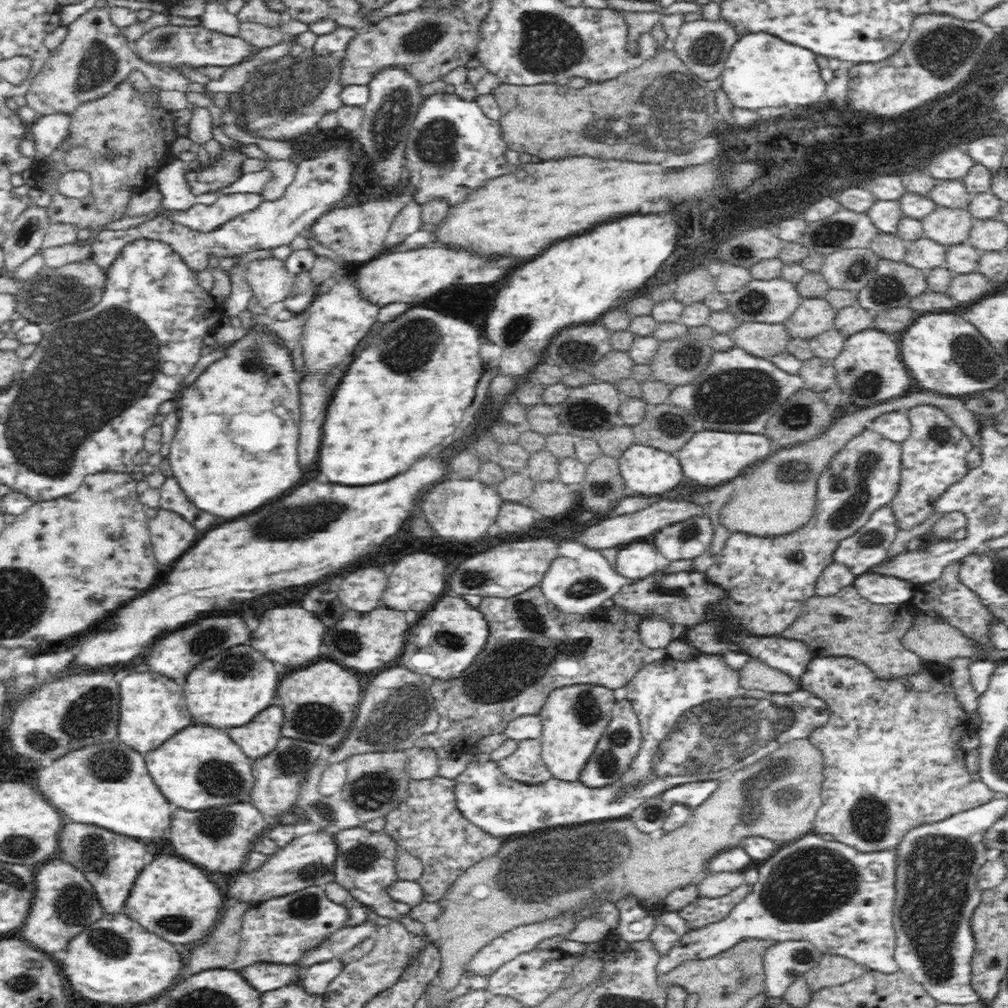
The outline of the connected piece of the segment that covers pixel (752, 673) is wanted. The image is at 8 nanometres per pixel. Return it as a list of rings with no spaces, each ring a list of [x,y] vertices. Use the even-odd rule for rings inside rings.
[[[749,656],[748,662],[740,668],[739,679],[744,688],[757,692],[791,693],[800,688],[790,675],[768,666],[755,656]]]

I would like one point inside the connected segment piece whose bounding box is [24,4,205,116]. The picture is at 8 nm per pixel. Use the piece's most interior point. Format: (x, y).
(94, 57)

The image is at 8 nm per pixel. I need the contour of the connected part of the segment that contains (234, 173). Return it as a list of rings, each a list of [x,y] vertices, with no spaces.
[[[226,149],[225,155],[219,161],[209,162],[207,167],[200,166],[198,169],[188,171],[186,178],[192,192],[201,195],[230,186],[243,173],[240,171],[242,160],[244,154],[241,151]]]

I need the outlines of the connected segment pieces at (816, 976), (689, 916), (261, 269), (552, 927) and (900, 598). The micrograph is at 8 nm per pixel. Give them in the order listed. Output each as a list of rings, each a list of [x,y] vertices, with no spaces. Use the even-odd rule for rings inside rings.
[[[824,955],[820,963],[815,968],[812,968],[812,971],[806,972],[803,977],[808,983],[811,996],[814,996],[818,990],[842,986],[842,984],[864,976],[864,974],[868,974],[868,970],[852,960]]]
[[[744,883],[720,898],[696,897],[694,902],[681,908],[677,913],[687,922],[688,932],[698,932],[700,928],[704,929],[724,920],[729,912],[752,892],[752,889],[752,885]]]
[[[275,257],[255,259],[247,264],[245,278],[248,286],[252,289],[253,295],[263,308],[272,306],[274,302],[285,300],[293,295],[294,275],[286,269],[285,262]]]
[[[570,916],[548,919],[542,921],[542,924],[516,927],[482,948],[476,958],[466,965],[465,971],[492,974],[520,954],[533,951],[543,939],[569,934],[574,928],[575,924]]]
[[[865,571],[855,578],[852,586],[866,600],[883,605],[909,605],[917,589],[912,582],[897,576]]]

